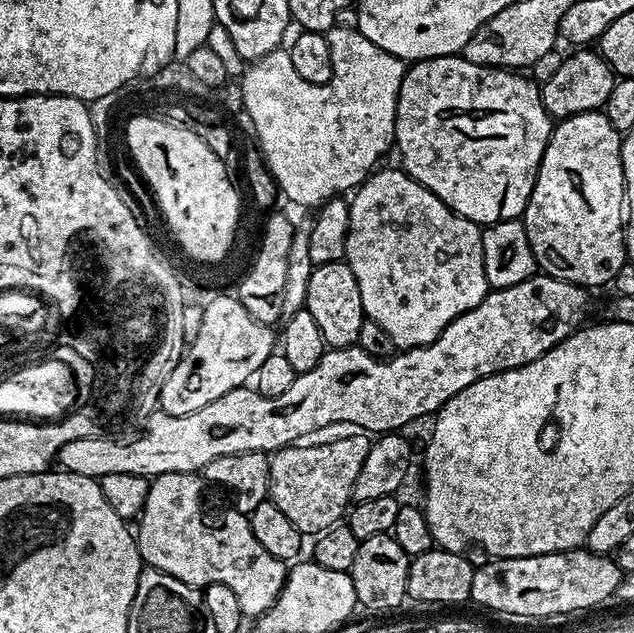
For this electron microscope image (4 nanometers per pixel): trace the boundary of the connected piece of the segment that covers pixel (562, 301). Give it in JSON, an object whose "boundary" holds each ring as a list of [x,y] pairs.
{"boundary":[[[537,272],[522,280],[522,284],[514,284],[514,288],[489,289],[478,308],[470,308],[470,312],[455,318],[444,329],[442,336],[438,336],[438,340],[430,344],[413,350],[400,350],[383,360],[375,354],[367,354],[357,345],[328,348],[325,349],[322,360],[318,360],[318,364],[310,368],[310,372],[298,374],[294,384],[290,384],[290,388],[286,388],[282,396],[262,396],[254,388],[237,388],[226,392],[226,396],[218,396],[218,400],[206,404],[206,408],[190,412],[190,416],[152,412],[142,425],[123,436],[86,437],[70,440],[70,444],[62,444],[58,466],[59,469],[68,470],[72,474],[97,480],[102,476],[111,476],[113,472],[130,472],[151,480],[158,474],[190,474],[203,471],[204,466],[218,456],[230,456],[251,450],[275,452],[283,446],[311,439],[317,432],[325,430],[327,426],[336,426],[339,422],[362,428],[372,436],[400,432],[405,429],[403,426],[407,422],[416,422],[427,414],[435,415],[451,398],[458,396],[462,388],[491,374],[530,364],[530,360],[538,360],[538,356],[550,352],[550,348],[554,348],[562,340],[566,340],[566,336],[580,329],[585,321],[584,313],[588,310],[588,294],[585,287]]]}

